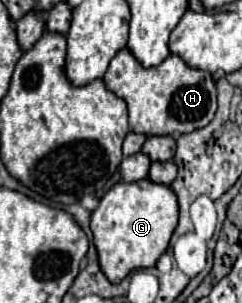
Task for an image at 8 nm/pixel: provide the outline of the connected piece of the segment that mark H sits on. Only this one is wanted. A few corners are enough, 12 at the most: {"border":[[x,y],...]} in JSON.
{"border":[[129,48],[103,80],[131,130],[177,136],[217,112],[213,74],[171,54],[145,68]]}

